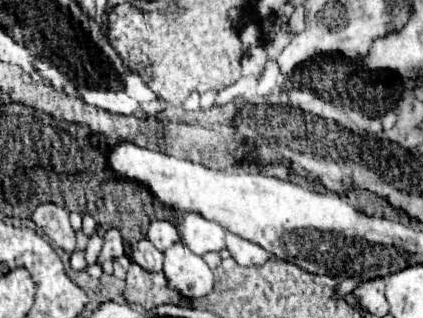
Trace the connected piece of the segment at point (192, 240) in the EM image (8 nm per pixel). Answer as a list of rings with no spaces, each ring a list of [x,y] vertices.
[[[185,213],[179,225],[181,243],[187,245],[193,253],[205,255],[209,251],[221,251],[225,247],[225,229],[205,219],[199,213]]]

